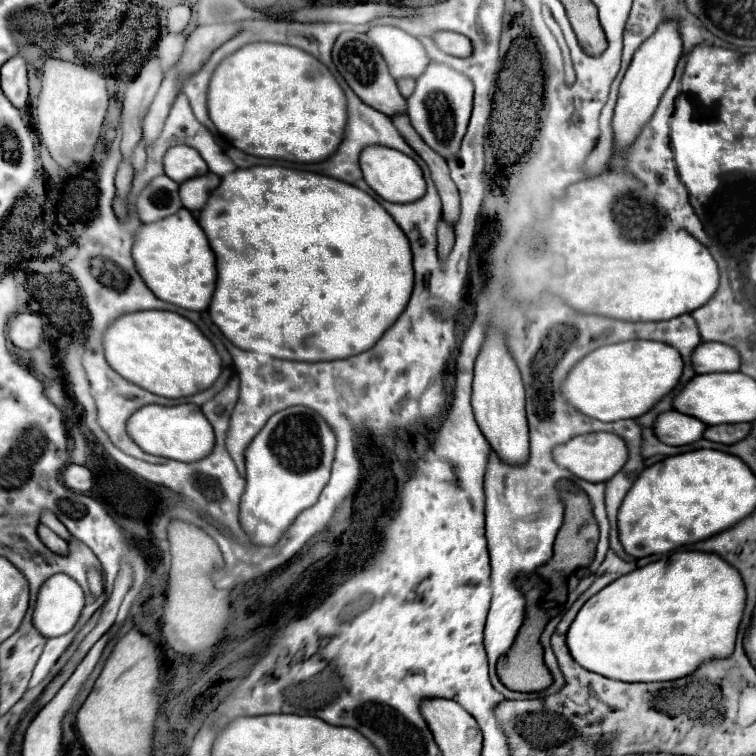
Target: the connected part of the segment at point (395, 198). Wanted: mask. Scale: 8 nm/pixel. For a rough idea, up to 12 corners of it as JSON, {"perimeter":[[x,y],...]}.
{"perimeter":[[368,146],[366,184],[388,202],[424,196],[422,168],[406,154]]}

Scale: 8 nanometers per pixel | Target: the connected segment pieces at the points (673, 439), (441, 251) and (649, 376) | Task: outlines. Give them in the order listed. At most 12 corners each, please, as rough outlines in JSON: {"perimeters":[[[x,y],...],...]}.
{"perimeters":[[[676,410],[658,416],[656,436],[670,446],[704,438],[704,422]],[[438,224],[438,256],[446,260],[454,246],[454,228]],[[664,342],[584,356],[562,396],[602,422],[640,418],[678,386]]]}

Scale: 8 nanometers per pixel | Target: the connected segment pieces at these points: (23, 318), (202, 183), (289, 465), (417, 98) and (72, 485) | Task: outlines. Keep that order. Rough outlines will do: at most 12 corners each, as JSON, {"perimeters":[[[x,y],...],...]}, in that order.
{"perimeters":[[[18,314],[8,336],[14,346],[34,350],[42,344],[40,314]],[[212,172],[180,184],[184,208],[204,208],[220,178]],[[306,406],[246,448],[240,524],[272,546],[328,484],[336,436]],[[432,62],[410,96],[410,122],[446,160],[460,150],[474,84]],[[68,464],[64,484],[88,492],[94,476],[86,466]]]}

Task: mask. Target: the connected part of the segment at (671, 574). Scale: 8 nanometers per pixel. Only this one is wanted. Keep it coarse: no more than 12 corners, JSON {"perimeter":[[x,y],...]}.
{"perimeter":[[678,550],[592,596],[572,658],[678,680],[734,652],[740,572]]}

